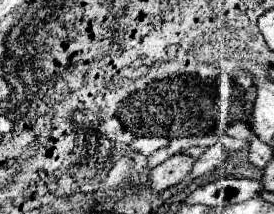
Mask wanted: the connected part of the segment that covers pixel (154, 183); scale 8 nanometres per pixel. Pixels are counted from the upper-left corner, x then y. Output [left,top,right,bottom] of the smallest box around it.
[146,154,194,192]

